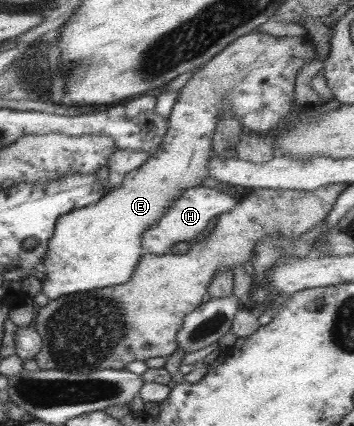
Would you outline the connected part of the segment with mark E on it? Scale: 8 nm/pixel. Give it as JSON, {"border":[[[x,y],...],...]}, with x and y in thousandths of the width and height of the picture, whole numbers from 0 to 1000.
{"border":[[[718,70],[650,99],[647,108],[610,131],[599,131],[554,171],[542,174],[520,202],[503,211],[500,230],[472,275],[469,310],[458,333],[446,338],[446,352],[424,359],[401,390],[359,404],[336,437],[291,455],[266,479],[203,491],[158,512],[147,556],[136,561],[130,599],[113,620],[124,636],[124,655],[116,657],[119,690],[136,700],[136,707],[186,690],[206,692],[257,676],[299,676],[299,671],[322,671],[367,657],[379,627],[404,596],[395,577],[401,547],[418,533],[429,533],[458,509],[463,495],[475,495],[486,472],[503,467],[514,448],[565,437],[571,420],[585,415],[588,373],[593,373],[599,343],[596,319],[605,317],[616,265],[627,256],[650,256],[655,270],[678,284],[686,305],[709,315],[760,322],[785,300],[819,286],[831,272],[825,237],[836,204],[831,197],[836,171],[853,153],[870,148],[870,138],[895,136],[876,92],[870,80],[768,85]]]}

